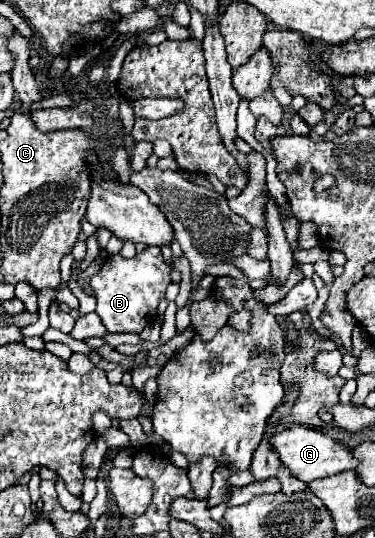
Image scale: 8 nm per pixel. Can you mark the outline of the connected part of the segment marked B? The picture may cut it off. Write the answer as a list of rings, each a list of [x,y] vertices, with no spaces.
[[[146,247],[132,259],[124,259],[122,255],[110,255],[110,259],[106,257],[100,271],[90,277],[88,287],[94,291],[94,297],[98,301],[96,313],[110,333],[140,333],[146,325],[158,319],[158,303],[170,283],[170,269],[162,259],[160,249]]]

